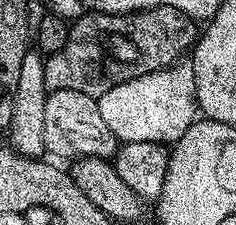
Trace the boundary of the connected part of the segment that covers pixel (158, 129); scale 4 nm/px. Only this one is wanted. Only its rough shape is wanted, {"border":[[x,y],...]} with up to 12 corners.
{"border":[[194,79],[113,85],[117,139],[174,143],[197,120]]}

